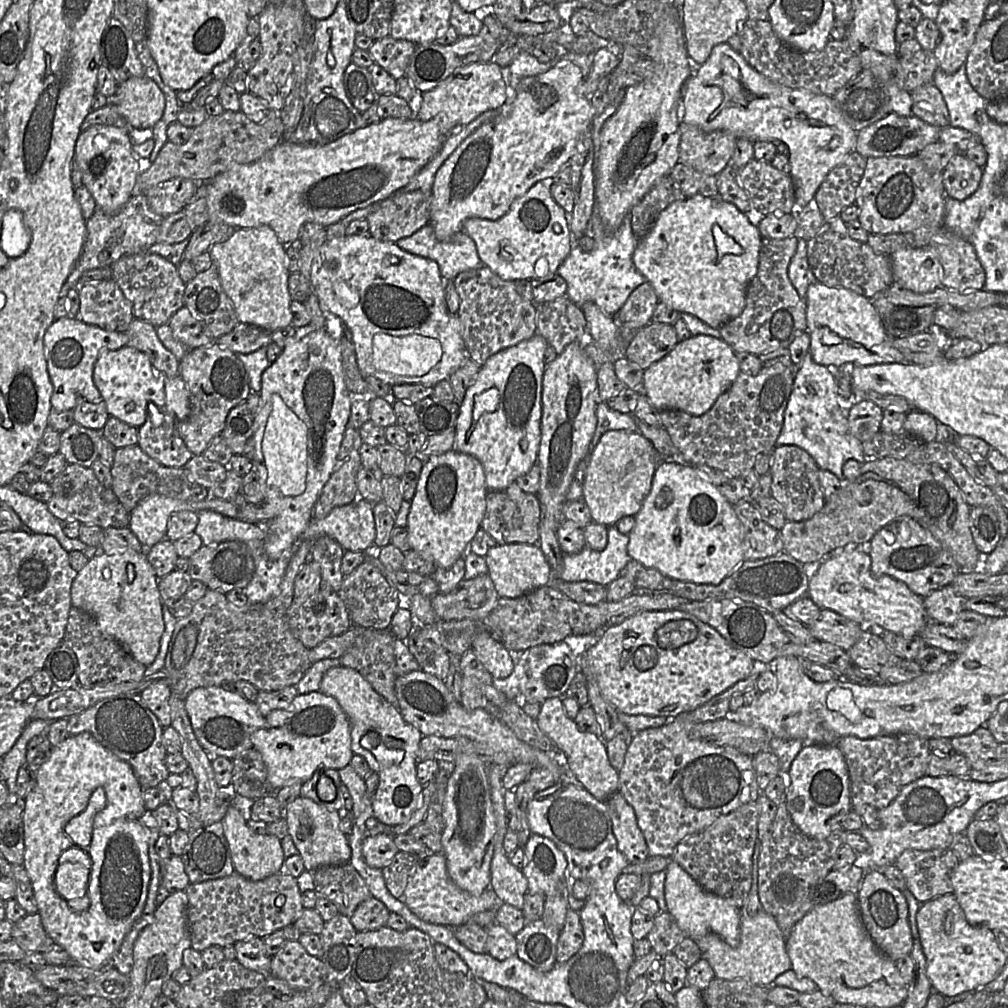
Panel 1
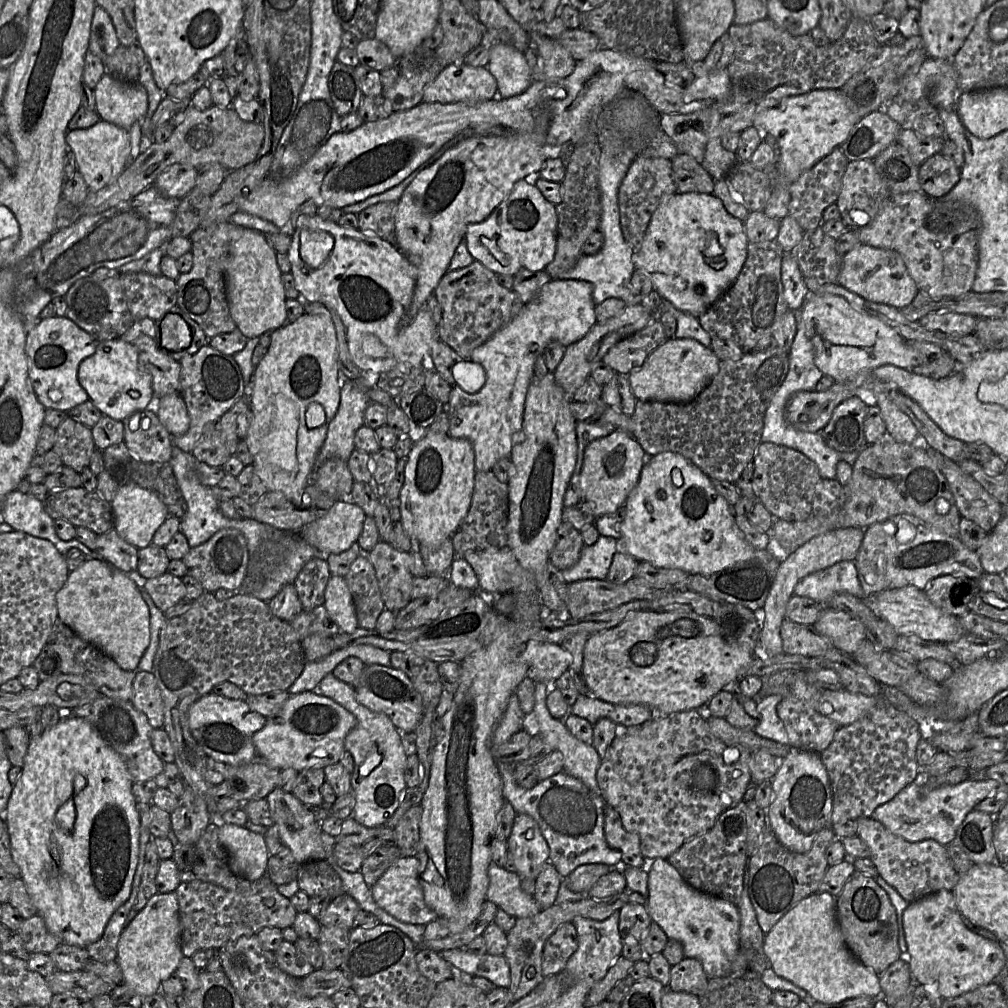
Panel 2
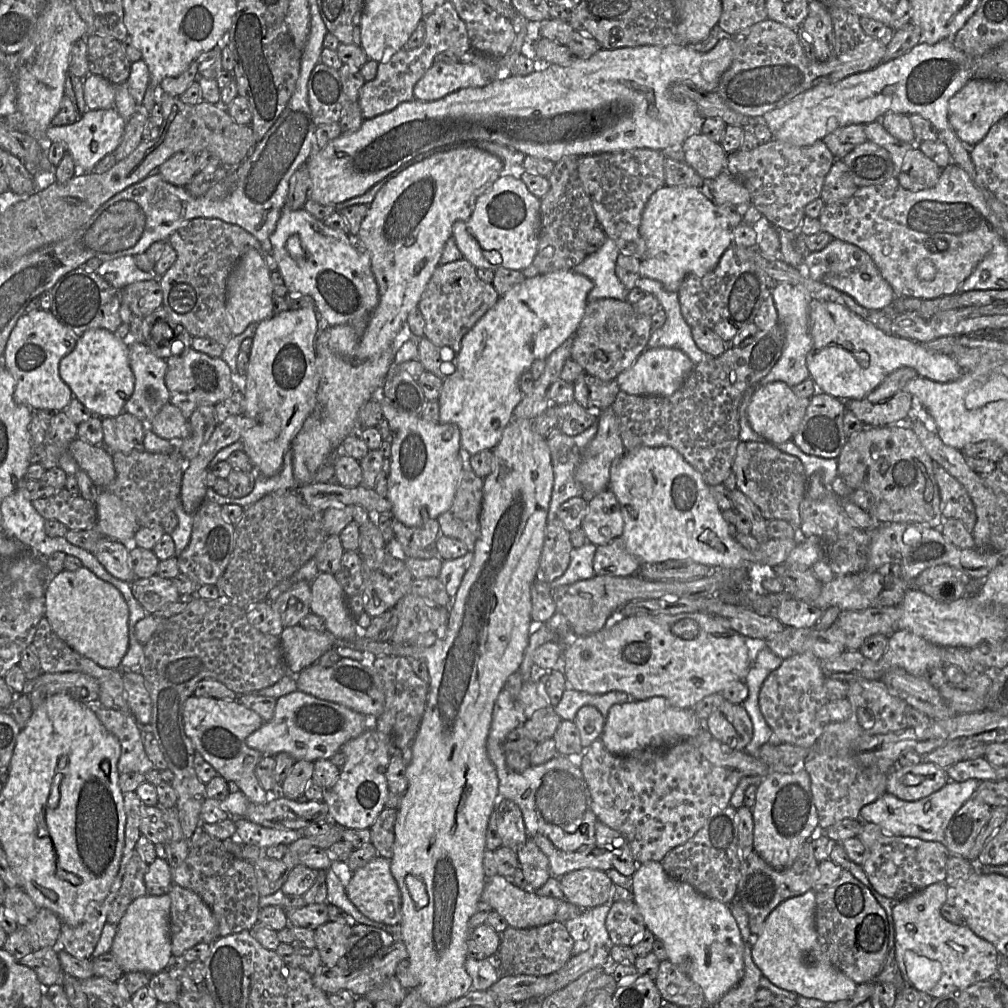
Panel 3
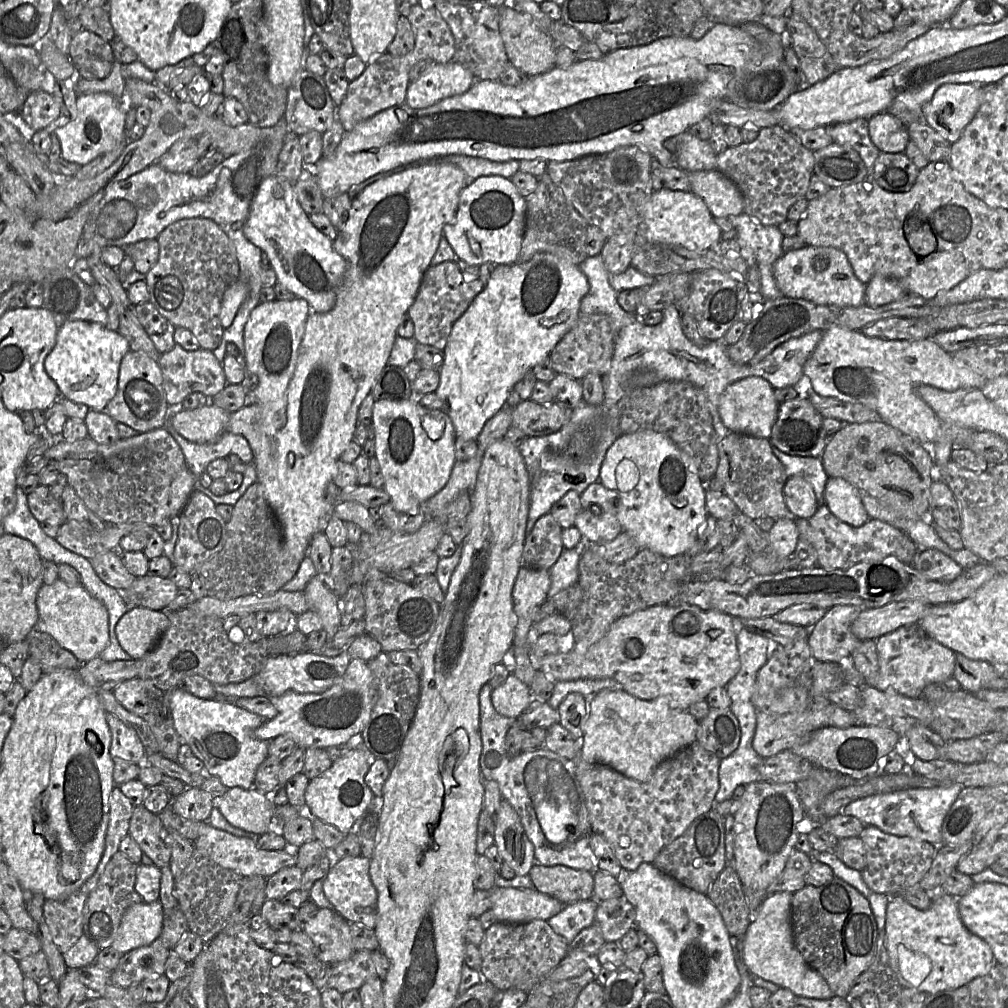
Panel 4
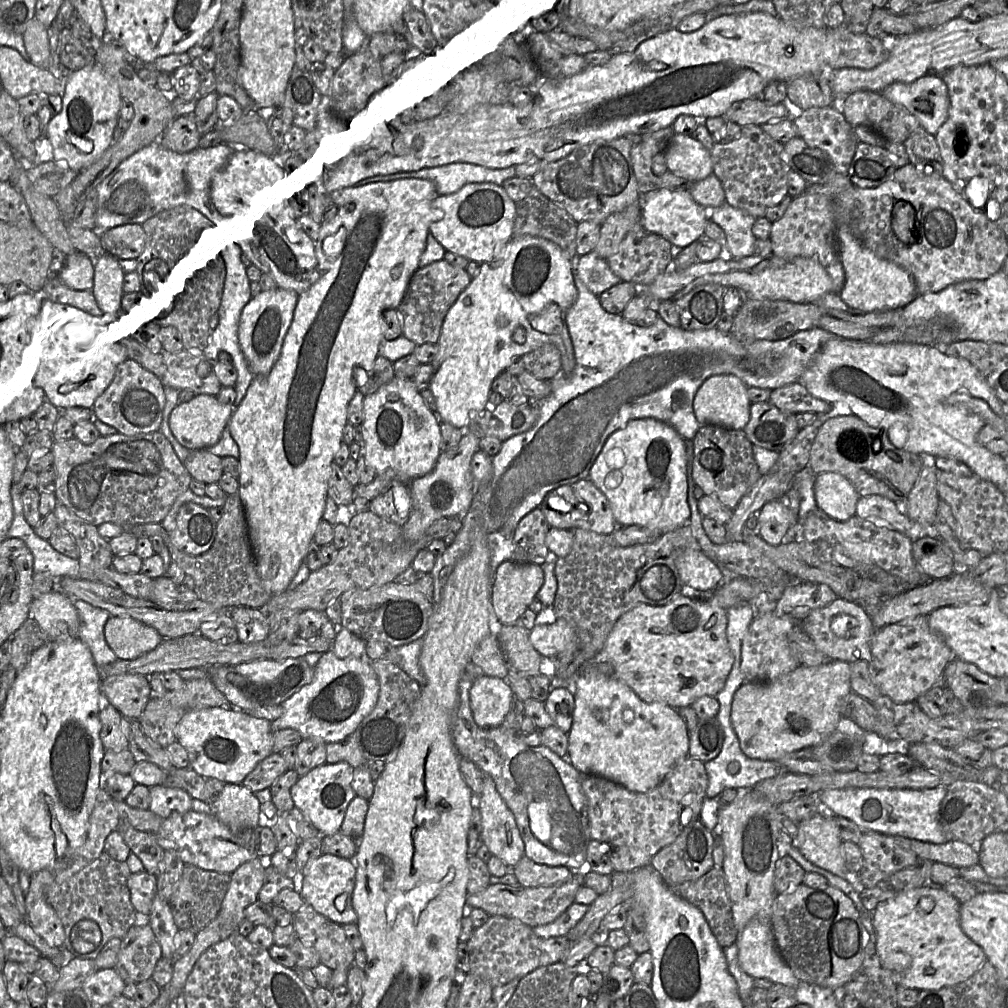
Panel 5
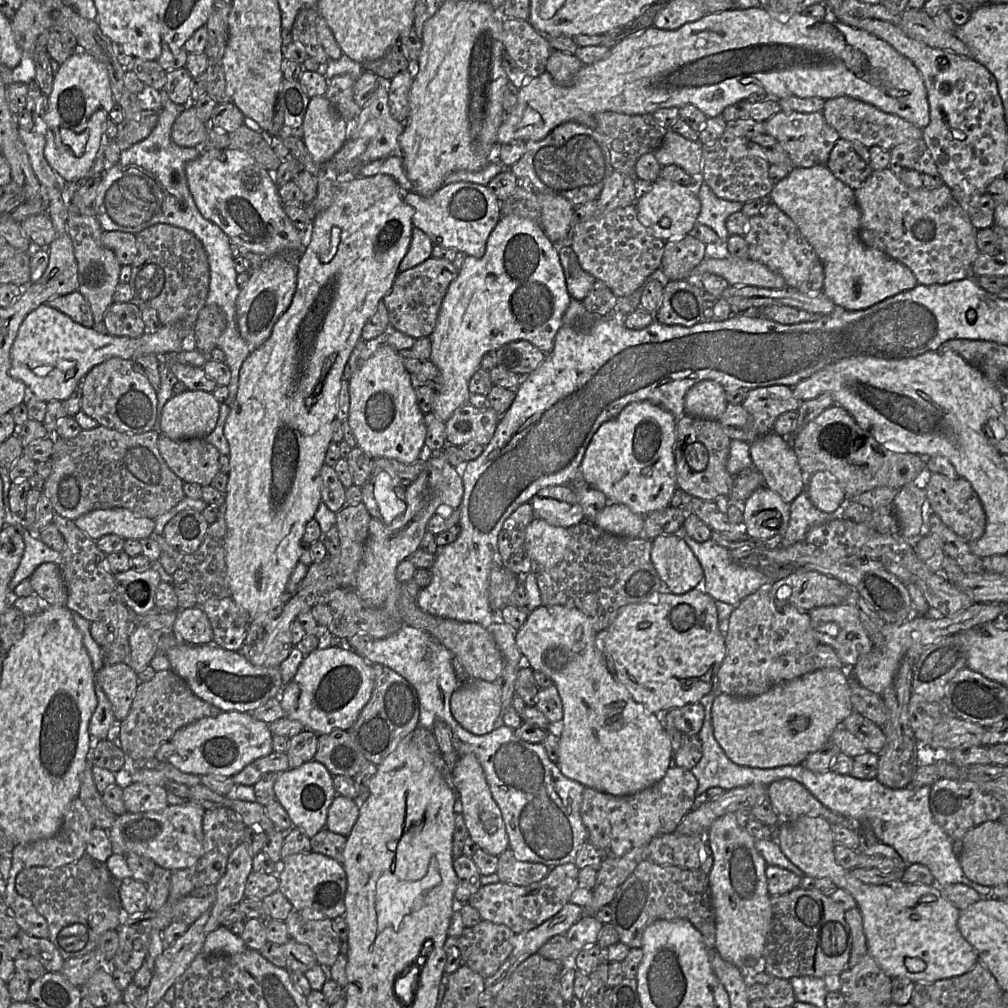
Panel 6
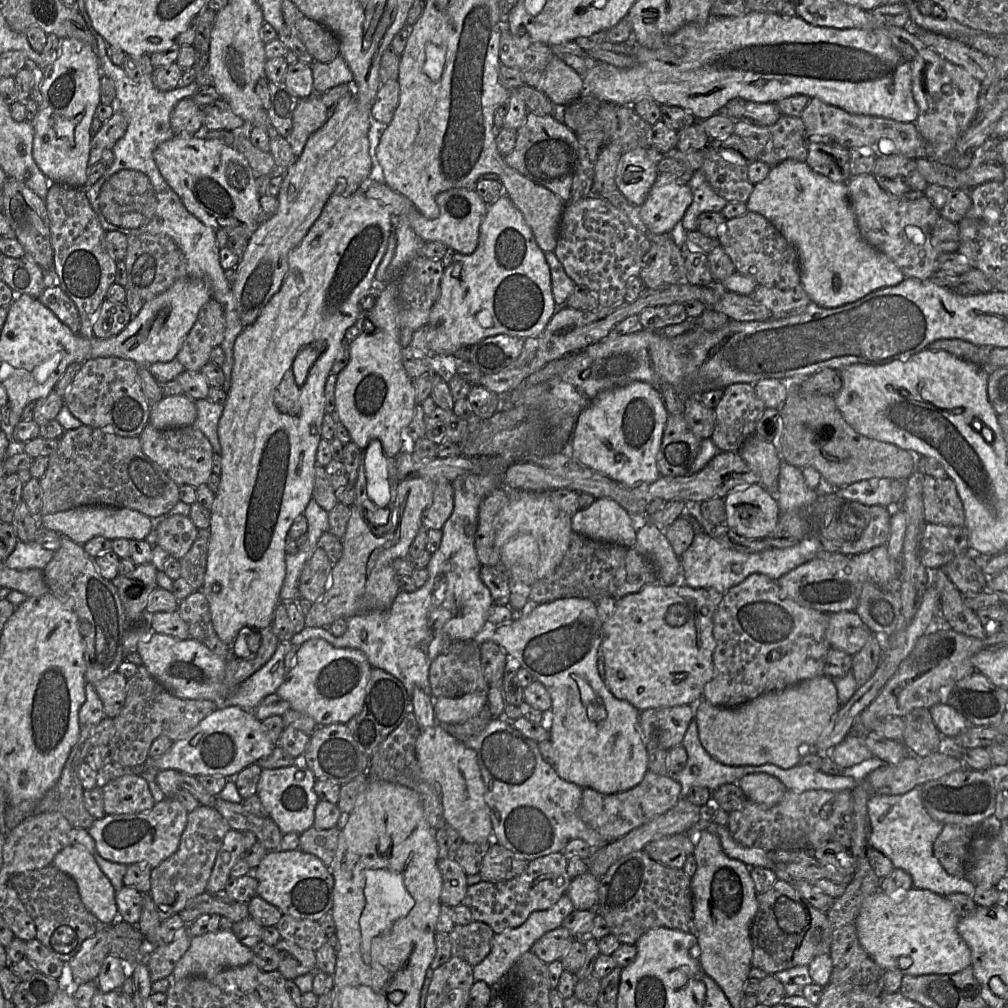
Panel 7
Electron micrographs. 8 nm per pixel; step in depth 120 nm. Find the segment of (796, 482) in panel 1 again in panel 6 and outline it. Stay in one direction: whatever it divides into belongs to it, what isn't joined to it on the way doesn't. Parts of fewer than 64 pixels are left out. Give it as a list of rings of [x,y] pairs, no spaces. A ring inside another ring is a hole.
[[[684,415],[676,420],[674,457],[677,489],[704,500],[724,500],[729,495],[734,478],[727,470],[732,439],[717,420]]]

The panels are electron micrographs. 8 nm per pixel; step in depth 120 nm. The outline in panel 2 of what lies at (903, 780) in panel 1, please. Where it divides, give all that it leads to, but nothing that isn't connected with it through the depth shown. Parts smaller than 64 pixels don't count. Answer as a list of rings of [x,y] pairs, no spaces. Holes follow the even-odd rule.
[[[879,700],[877,706],[856,722],[839,727],[830,745],[819,754],[833,794],[831,827],[846,820],[870,818],[878,806],[888,802],[900,790],[911,784],[921,771],[916,762],[916,748],[921,739],[921,724],[884,700]]]

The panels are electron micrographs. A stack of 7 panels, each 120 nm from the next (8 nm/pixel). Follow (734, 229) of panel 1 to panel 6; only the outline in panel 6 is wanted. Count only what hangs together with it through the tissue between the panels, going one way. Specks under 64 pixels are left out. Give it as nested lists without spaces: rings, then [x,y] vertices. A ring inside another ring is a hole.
[[[657,179],[650,187],[642,190],[635,203],[637,217],[642,225],[656,238],[663,241],[685,238],[697,223],[701,203],[693,187],[683,186],[668,179]]]

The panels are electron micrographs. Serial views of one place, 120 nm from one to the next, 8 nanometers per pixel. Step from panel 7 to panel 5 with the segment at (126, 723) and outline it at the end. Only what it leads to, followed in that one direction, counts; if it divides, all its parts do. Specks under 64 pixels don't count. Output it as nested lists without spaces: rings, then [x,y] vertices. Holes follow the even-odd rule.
[[[192,679],[185,681],[179,690],[168,691],[162,698],[150,698],[138,720],[143,733],[166,748],[176,741],[175,726],[186,712],[209,707],[231,708],[232,706],[209,679]]]

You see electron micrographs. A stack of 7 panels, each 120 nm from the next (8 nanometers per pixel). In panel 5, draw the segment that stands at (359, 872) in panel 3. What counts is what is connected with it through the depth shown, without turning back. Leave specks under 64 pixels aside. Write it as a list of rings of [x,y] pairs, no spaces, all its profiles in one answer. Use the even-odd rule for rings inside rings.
[[[330,854],[305,864],[299,873],[298,891],[305,903],[326,918],[340,924],[356,924],[357,913],[353,907],[353,891],[356,880],[356,866],[352,859],[344,859]]]

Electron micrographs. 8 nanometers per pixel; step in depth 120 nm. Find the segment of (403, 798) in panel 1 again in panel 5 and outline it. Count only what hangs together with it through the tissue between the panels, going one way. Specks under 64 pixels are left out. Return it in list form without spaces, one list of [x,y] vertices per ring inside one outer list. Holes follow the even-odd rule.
[[[325,763],[306,775],[301,776],[291,788],[295,808],[313,824],[322,835],[332,835],[340,831],[349,803],[356,797],[352,788],[354,768],[346,763]]]

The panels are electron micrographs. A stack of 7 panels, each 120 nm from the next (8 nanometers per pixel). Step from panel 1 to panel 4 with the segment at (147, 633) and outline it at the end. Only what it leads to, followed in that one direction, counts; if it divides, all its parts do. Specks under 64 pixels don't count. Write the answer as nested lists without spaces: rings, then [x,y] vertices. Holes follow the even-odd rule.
[[[57,579],[51,585],[43,584],[36,597],[36,606],[39,619],[44,623],[46,631],[80,662],[86,663],[99,657],[109,644],[108,610],[81,583],[71,586]]]

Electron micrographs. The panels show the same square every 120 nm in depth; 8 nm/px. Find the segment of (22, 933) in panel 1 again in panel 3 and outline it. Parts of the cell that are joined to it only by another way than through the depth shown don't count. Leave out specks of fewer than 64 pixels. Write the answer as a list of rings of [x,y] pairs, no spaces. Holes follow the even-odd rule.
[[[39,908],[34,920],[24,927],[30,937],[33,951],[41,948],[57,949],[61,925],[61,920],[53,911]]]

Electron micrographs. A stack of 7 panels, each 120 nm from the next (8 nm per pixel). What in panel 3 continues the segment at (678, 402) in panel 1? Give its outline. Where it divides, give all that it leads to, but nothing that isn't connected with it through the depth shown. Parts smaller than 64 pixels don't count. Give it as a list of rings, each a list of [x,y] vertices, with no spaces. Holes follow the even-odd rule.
[[[675,348],[646,349],[628,369],[621,372],[614,380],[621,391],[636,396],[670,396],[684,383],[695,367],[691,359]]]

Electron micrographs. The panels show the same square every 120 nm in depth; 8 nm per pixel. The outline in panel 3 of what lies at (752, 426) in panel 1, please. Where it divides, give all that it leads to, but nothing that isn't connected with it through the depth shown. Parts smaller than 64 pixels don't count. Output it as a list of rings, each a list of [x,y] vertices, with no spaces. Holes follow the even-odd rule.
[[[781,322],[770,329],[760,330],[748,345],[728,347],[723,354],[695,365],[682,386],[670,396],[636,396],[620,390],[611,409],[618,421],[619,434],[626,451],[638,447],[672,447],[703,476],[707,485],[721,484],[732,474],[732,463],[741,442],[740,405],[776,365],[785,340],[786,329]]]

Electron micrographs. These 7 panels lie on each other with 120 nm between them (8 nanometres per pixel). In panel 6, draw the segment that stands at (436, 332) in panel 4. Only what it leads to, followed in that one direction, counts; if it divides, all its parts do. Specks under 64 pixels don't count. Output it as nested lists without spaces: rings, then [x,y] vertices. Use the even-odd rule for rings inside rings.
[[[433,257],[409,270],[399,272],[390,292],[382,299],[389,313],[390,329],[414,339],[430,337],[449,285],[457,275],[458,271],[451,262]]]

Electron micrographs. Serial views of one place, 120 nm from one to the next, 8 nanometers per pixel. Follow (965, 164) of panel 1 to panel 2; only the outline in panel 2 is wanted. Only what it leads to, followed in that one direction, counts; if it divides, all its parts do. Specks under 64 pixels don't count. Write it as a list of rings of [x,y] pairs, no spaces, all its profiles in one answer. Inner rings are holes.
[[[940,153],[919,165],[921,192],[931,198],[940,198],[949,193],[959,182],[960,176],[960,168]]]

